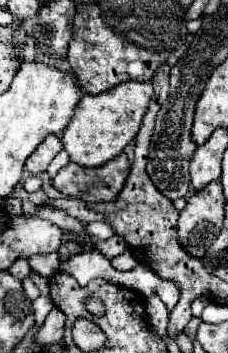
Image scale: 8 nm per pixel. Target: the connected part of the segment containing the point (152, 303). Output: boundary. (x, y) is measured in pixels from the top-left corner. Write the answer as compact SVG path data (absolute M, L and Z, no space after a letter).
M148 297L146 299L146 311L148 311L148 321L150 325L160 333L166 335L166 325L168 325L168 309L162 305L158 297Z

